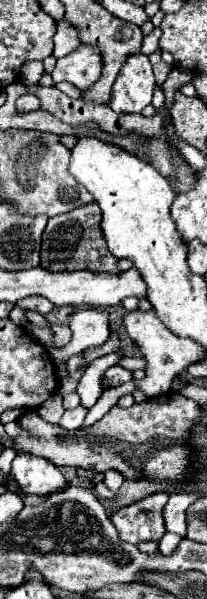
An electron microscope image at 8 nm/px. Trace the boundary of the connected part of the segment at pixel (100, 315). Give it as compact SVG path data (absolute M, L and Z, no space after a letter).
M81 309L69 319L69 329L73 331L73 339L61 347L51 351L51 359L61 365L71 353L81 353L89 347L97 347L109 337L109 315L99 309Z

